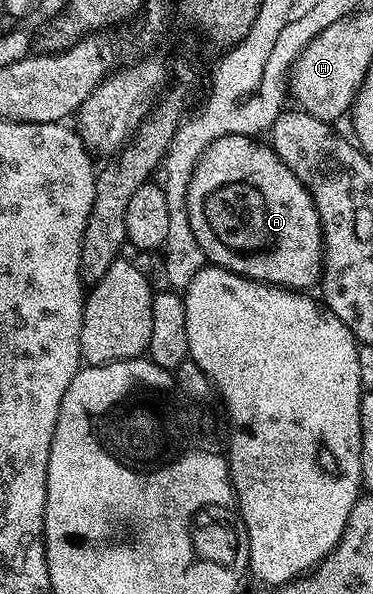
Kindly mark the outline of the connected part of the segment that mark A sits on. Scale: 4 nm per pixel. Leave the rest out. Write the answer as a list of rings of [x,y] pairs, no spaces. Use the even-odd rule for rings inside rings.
[[[225,136],[212,146],[204,150],[204,154],[198,159],[198,164],[189,173],[190,180],[186,184],[186,209],[188,210],[188,222],[192,222],[192,234],[196,234],[196,242],[200,242],[200,250],[204,250],[207,261],[215,268],[232,270],[236,274],[246,276],[250,280],[258,280],[261,284],[275,284],[278,288],[292,288],[295,290],[310,290],[317,285],[322,278],[322,227],[316,206],[308,194],[308,190],[284,166],[284,162],[274,152],[269,143],[253,136]]]

